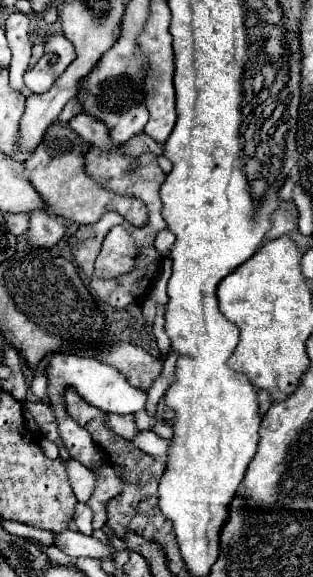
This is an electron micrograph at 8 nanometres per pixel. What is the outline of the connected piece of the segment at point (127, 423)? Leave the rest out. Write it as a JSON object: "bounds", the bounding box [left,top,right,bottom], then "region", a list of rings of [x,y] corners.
{"bounds":[108,415,140,439],"region":[[[108,415],[108,425],[120,437],[134,439],[140,433],[136,427],[136,421],[134,421],[134,415]]]}

